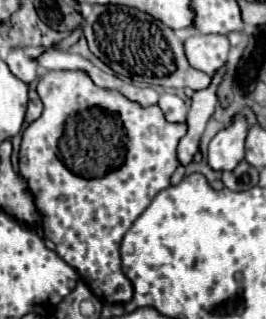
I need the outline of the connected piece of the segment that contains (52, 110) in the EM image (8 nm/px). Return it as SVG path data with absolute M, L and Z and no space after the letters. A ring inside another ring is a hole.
M82 71L44 73L38 81L38 95L44 103L44 111L22 133L18 165L20 175L28 181L28 189L32 189L32 197L36 197L36 209L40 209L40 217L44 217L44 235L102 303L128 303L134 291L132 283L122 273L120 241L134 219L170 185L170 177L180 165L176 145L186 135L186 125L168 123L158 105L140 107L118 91L96 87ZM84 107L100 107L108 109L108 113L116 113L120 121L124 121L124 133L128 133L124 165L112 169L108 177L92 181L76 177L76 173L68 173L68 169L58 169L56 161L56 141L60 141L60 133L64 133L64 121Z

